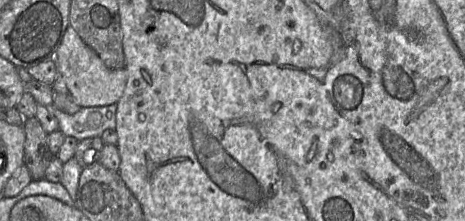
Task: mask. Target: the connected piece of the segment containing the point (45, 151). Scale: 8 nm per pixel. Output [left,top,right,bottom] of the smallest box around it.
[22,117,56,180]

